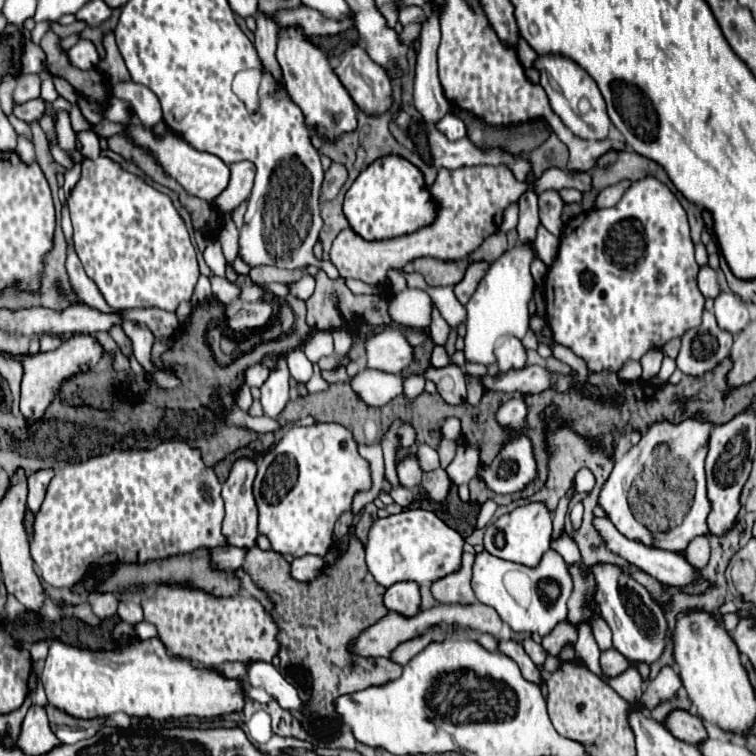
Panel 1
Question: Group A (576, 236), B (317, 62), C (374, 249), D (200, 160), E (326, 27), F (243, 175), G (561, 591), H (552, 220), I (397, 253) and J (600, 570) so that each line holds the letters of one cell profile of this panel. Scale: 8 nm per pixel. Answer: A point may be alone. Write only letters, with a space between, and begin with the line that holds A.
A
B
C I
D
E
F
G
H
J

